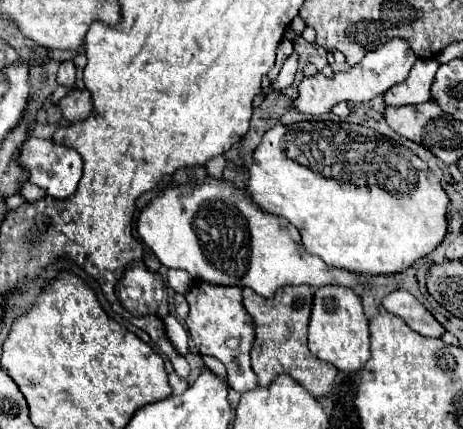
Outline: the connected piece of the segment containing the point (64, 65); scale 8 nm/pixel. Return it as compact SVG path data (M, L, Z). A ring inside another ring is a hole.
M61 62L57 72L57 82L65 88L71 88L75 84L75 64L73 62Z

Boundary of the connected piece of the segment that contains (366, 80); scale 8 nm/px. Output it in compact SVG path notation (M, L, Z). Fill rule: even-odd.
M403 38L389 40L387 44L381 44L377 50L367 52L367 56L353 68L333 74L333 78L325 78L321 72L311 78L303 78L299 84L299 98L295 100L295 108L305 114L325 114L331 110L333 104L341 100L367 102L379 94L385 94L391 86L403 82L409 76L409 70L415 64L415 60L417 56L415 52L411 52L411 46L407 44L407 40Z

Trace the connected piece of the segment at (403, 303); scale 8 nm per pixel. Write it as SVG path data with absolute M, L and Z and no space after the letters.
M395 290L387 294L381 302L381 306L389 312L399 316L403 322L407 322L415 332L423 336L435 336L439 338L445 330L443 326L423 308L423 304L405 290Z

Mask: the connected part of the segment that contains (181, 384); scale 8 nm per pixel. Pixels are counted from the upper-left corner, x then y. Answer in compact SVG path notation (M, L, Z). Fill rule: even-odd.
M175 372L171 373L168 379L169 384L173 388L173 396L182 394L189 387L188 381L184 378L179 377Z

